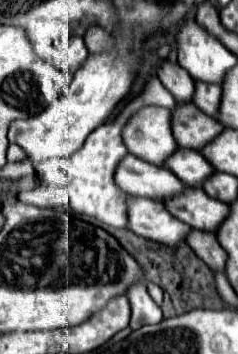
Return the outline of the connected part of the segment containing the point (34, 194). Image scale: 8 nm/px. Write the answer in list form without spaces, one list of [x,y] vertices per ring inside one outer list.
[[[151,77],[151,81],[147,83],[145,91],[133,99],[131,103],[127,103],[127,107],[119,113],[119,117],[115,121],[107,121],[103,125],[97,127],[83,143],[83,147],[79,151],[75,151],[75,155],[67,157],[67,159],[47,159],[43,163],[37,165],[37,177],[41,181],[41,185],[61,185],[67,187],[69,197],[63,189],[51,189],[51,187],[35,187],[31,191],[21,191],[17,193],[17,199],[35,207],[67,207],[69,205],[72,215],[77,219],[81,219],[87,223],[99,227],[100,224],[111,225],[111,227],[127,227],[127,193],[123,193],[117,185],[115,185],[115,169],[117,165],[123,161],[123,157],[129,153],[125,143],[123,143],[123,127],[125,123],[143,107],[149,105],[157,105],[157,107],[167,107],[169,111],[175,111],[177,101],[173,99],[173,95],[161,85],[161,81],[157,77]]]

